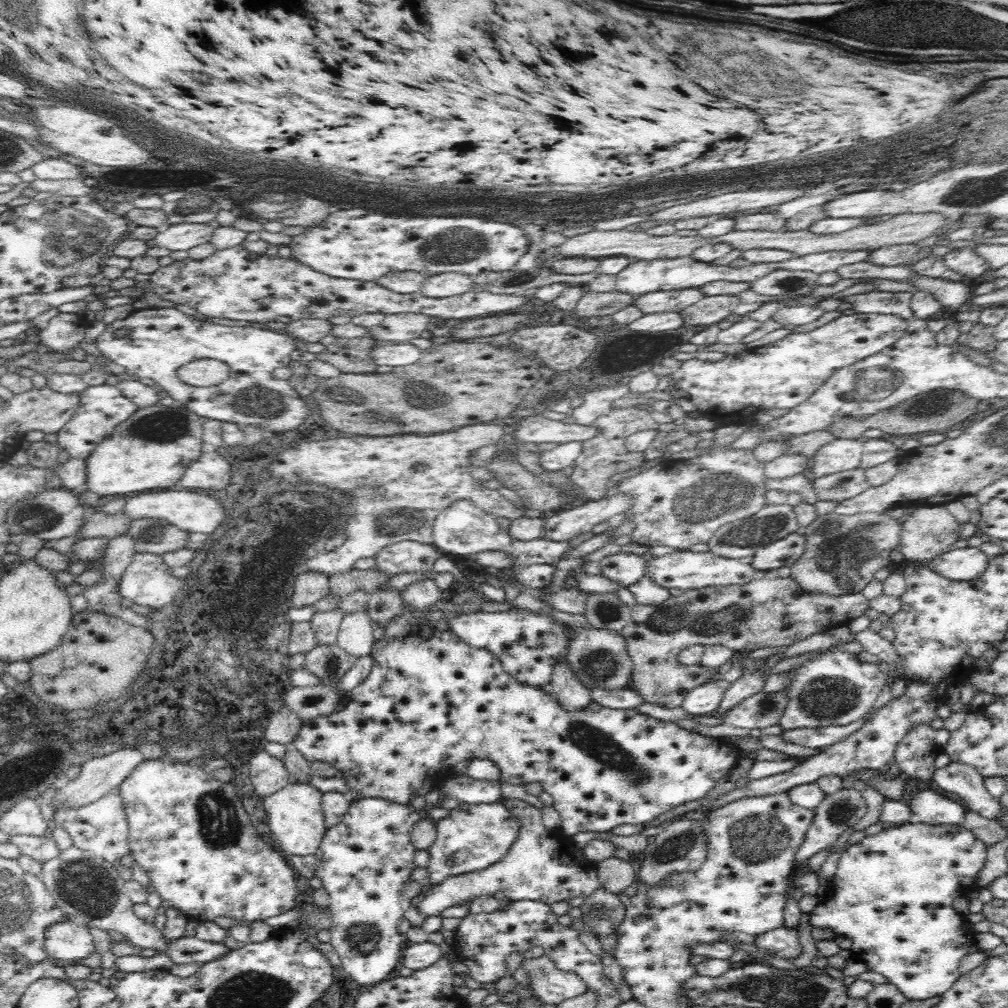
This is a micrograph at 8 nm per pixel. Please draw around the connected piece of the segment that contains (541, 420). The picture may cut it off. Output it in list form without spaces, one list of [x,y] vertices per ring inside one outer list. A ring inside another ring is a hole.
[[[530,416],[520,422],[516,436],[520,442],[542,444],[542,442],[586,442],[600,434],[600,429],[593,426],[582,426],[576,422],[571,424],[562,421],[548,420],[544,416]]]

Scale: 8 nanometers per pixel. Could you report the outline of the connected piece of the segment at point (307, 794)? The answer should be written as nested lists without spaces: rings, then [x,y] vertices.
[[[289,783],[282,790],[266,796],[262,804],[266,810],[272,839],[280,845],[280,851],[287,856],[315,855],[327,831],[322,808],[323,793],[309,784]]]

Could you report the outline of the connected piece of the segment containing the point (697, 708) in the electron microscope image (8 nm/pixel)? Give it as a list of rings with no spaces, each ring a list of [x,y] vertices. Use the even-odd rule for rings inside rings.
[[[714,679],[700,686],[692,688],[686,693],[682,703],[682,709],[687,715],[708,716],[715,714],[724,698],[725,690],[714,683]]]

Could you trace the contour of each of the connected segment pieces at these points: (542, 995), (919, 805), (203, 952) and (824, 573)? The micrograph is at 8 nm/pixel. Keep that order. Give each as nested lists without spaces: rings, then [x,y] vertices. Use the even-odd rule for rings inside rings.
[[[544,954],[536,958],[526,958],[521,965],[527,971],[532,996],[540,998],[543,1003],[558,1005],[588,990],[580,975],[556,968],[552,960]]]
[[[924,790],[916,794],[909,807],[911,815],[908,823],[924,823],[932,826],[960,825],[966,814],[966,809],[959,803],[936,794],[932,790]]]
[[[184,935],[178,939],[168,940],[165,955],[174,963],[204,964],[218,957],[223,957],[231,950],[220,942],[204,942],[195,936]]]
[[[832,511],[817,515],[801,532],[806,538],[804,554],[791,566],[790,577],[808,593],[828,593],[832,597],[841,594],[861,593],[874,579],[874,573],[890,564],[890,554],[901,542],[902,525],[887,513],[858,513],[844,516]]]

